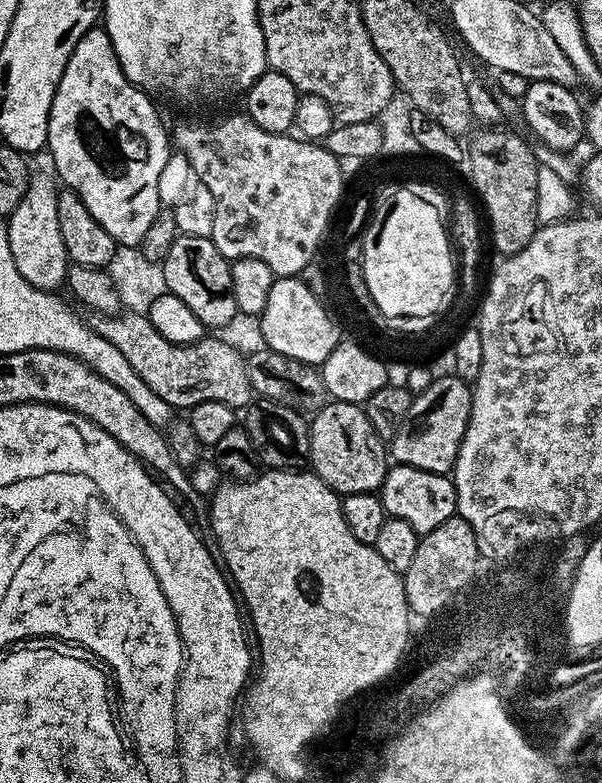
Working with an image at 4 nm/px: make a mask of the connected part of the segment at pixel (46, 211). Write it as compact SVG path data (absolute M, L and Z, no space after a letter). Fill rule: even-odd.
M33 175L28 181L28 189L12 215L7 217L8 237L10 238L10 254L14 254L14 266L18 266L18 274L30 282L30 286L40 288L41 291L52 294L56 287L63 285L68 278L70 261L66 254L66 246L62 246L62 233L58 231L58 188L53 177Z

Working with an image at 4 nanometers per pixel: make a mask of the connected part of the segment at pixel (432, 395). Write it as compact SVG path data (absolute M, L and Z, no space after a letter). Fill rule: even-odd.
M448 374L433 379L432 385L413 399L410 410L396 432L396 437L390 442L390 456L395 463L414 466L418 470L448 474L455 469L456 455L460 449L462 438L466 434L466 426L472 409L472 390L467 383L460 380L455 374Z

